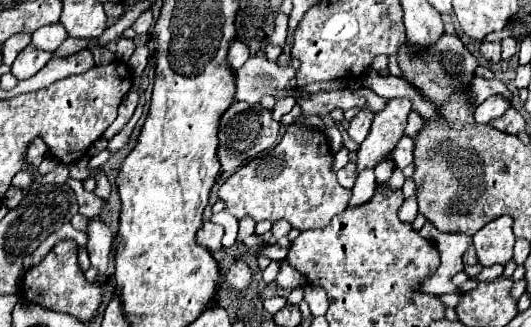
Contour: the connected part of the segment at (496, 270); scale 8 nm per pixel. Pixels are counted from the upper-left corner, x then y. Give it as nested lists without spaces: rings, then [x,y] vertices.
[[[493,265],[491,267],[484,267],[477,277],[471,278],[471,280],[478,280],[479,282],[489,282],[489,280],[495,280],[495,278],[499,278],[501,274],[503,274],[504,266],[502,265]]]

